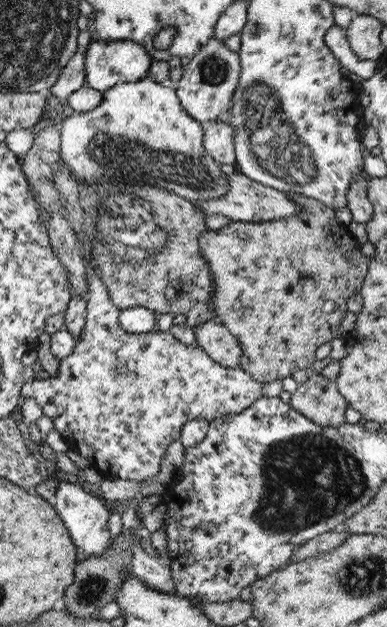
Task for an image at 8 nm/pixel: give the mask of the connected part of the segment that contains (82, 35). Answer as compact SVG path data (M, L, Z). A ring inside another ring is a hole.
M88 29L79 31L76 51L74 51L72 59L68 60L68 63L60 70L58 79L46 90L46 94L52 94L58 98L58 101L64 101L71 92L85 85L84 52L86 52L90 40Z

